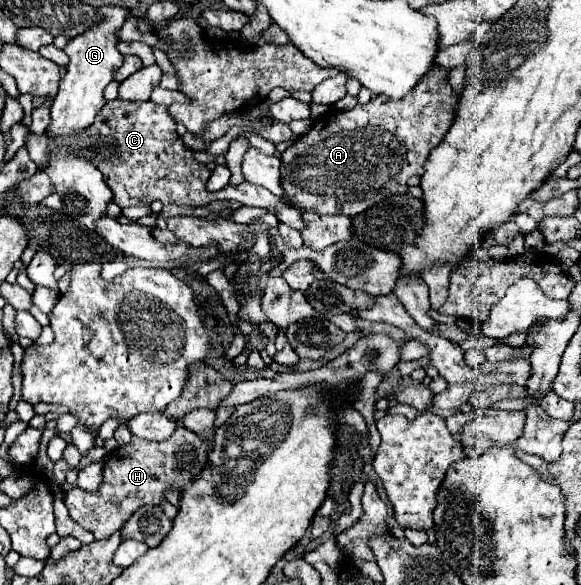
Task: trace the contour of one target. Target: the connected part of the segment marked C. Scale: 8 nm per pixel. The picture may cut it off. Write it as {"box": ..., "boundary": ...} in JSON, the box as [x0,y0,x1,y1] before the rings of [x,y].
{"box":[82,101,306,231],"boundary":[[[108,101],[106,107],[102,107],[102,111],[98,113],[98,119],[94,119],[94,127],[90,127],[86,135],[82,135],[82,151],[86,151],[92,163],[102,171],[106,185],[114,193],[114,203],[122,209],[134,205],[150,205],[152,201],[160,201],[162,205],[176,203],[202,207],[218,199],[230,199],[250,207],[272,207],[276,209],[280,223],[286,223],[298,231],[306,227],[298,209],[284,205],[274,193],[260,185],[250,185],[248,181],[244,181],[234,187],[228,185],[218,193],[208,193],[206,183],[211,170],[206,164],[198,163],[192,151],[182,143],[180,135],[176,133],[176,121],[164,105],[156,105],[152,101]]]}

